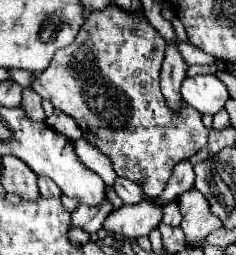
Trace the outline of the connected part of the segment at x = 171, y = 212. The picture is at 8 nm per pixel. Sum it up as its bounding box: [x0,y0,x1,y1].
[163,202,183,226]

